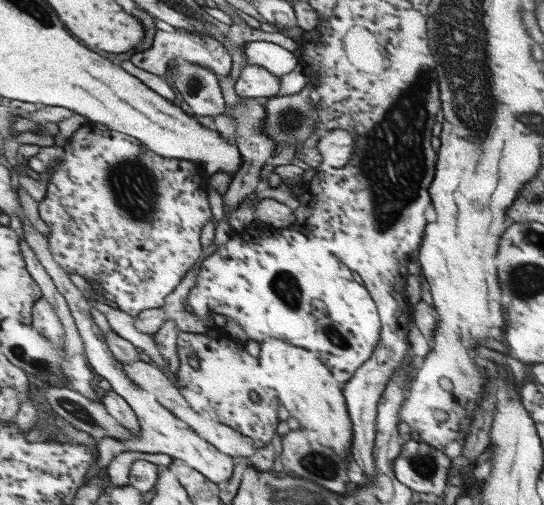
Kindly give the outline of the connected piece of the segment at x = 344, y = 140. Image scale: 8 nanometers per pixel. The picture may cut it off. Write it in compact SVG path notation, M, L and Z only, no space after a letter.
M346 130L321 132L317 150L328 165L346 167L356 152L356 138Z

